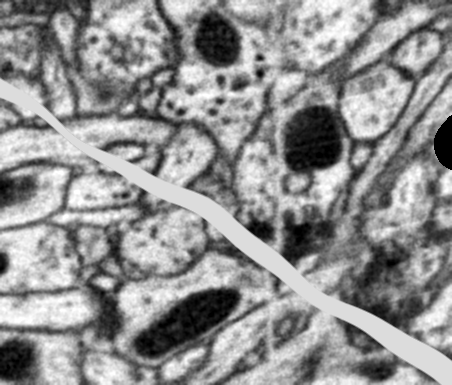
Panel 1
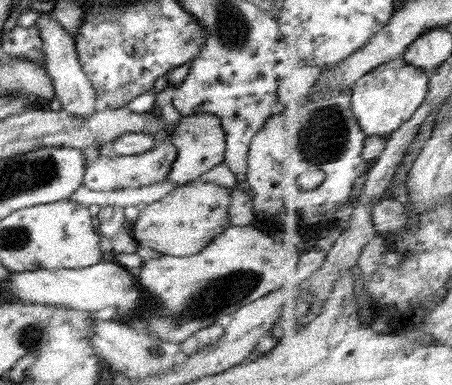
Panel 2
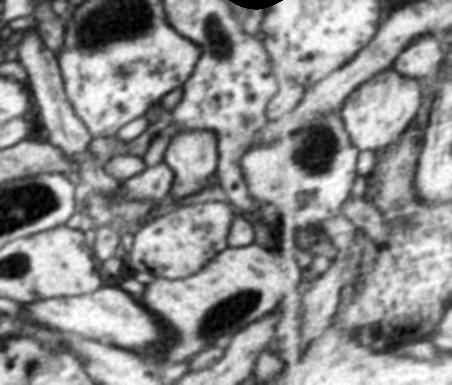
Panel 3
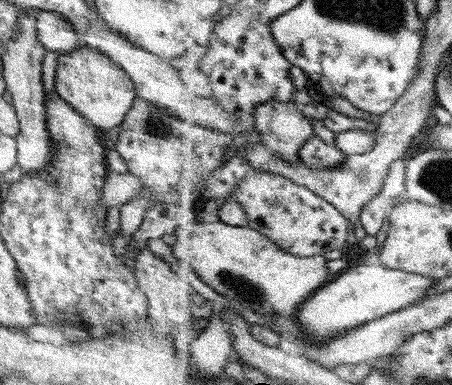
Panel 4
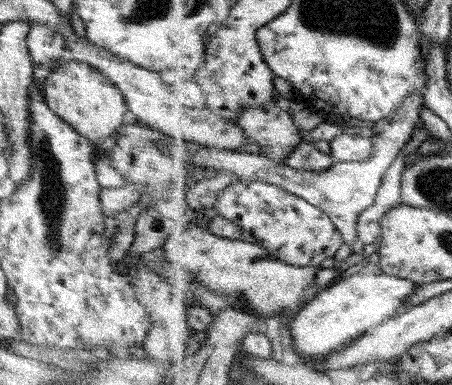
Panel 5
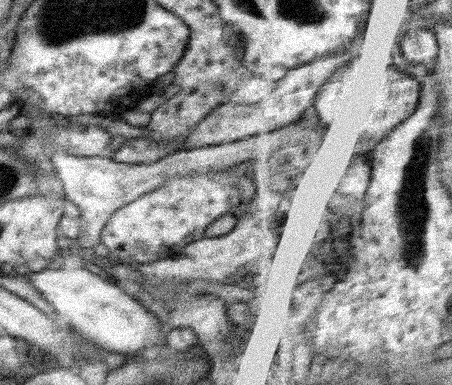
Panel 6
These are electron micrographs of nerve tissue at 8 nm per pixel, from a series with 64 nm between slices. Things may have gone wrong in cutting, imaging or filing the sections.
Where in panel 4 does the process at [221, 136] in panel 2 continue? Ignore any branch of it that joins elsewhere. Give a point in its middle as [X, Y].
[282, 129]

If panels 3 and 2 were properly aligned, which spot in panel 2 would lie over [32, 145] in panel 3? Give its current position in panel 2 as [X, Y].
[38, 115]

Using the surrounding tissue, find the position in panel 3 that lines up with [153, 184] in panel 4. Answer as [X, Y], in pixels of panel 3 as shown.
[321, 204]

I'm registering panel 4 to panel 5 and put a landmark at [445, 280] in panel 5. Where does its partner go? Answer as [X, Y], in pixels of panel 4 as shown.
[451, 274]

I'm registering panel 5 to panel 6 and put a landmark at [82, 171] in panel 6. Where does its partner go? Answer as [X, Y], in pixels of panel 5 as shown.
[359, 176]

